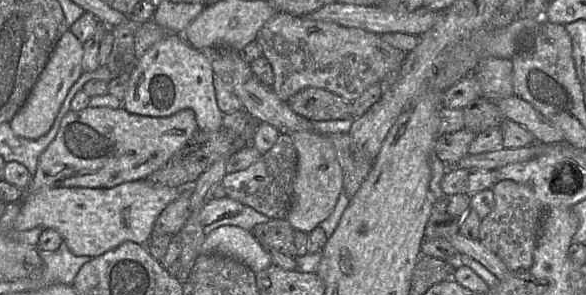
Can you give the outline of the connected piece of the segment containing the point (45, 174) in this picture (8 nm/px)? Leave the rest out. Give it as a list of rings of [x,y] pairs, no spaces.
[[[86,107],[79,111],[70,110],[62,119],[60,128],[55,139],[49,144],[38,159],[38,165],[35,175],[29,187],[24,191],[24,195],[37,192],[43,188],[49,187],[85,187],[85,188],[113,188],[126,182],[143,181],[149,175],[161,168],[176,152],[178,152],[188,140],[199,131],[195,113],[191,109],[178,111],[168,117],[146,117],[128,113],[123,107],[112,109],[109,107]]]

